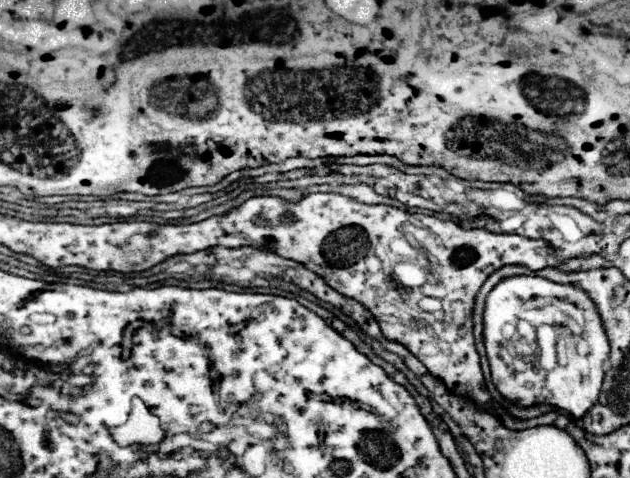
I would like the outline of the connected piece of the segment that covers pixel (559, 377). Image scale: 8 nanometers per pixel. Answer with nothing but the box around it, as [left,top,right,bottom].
[483,274,611,418]

